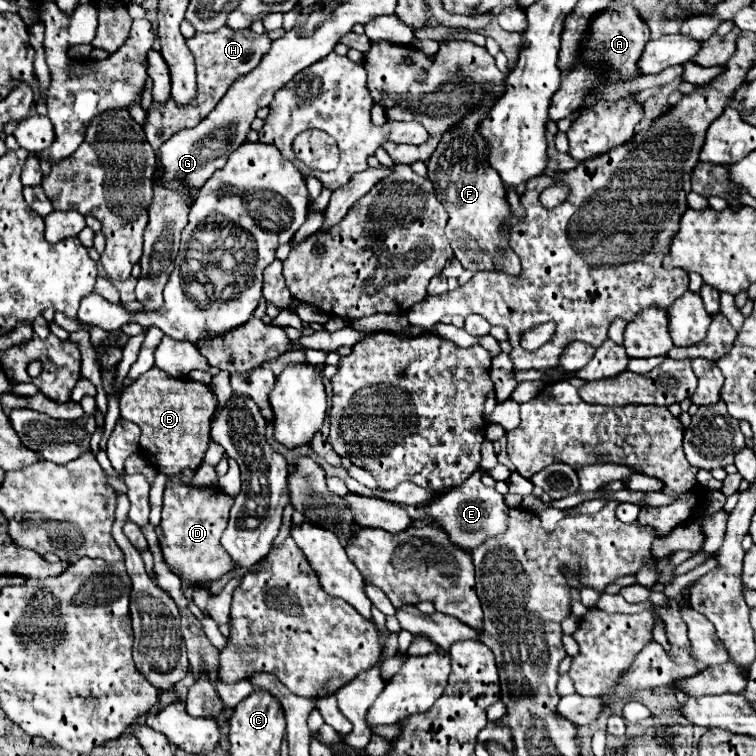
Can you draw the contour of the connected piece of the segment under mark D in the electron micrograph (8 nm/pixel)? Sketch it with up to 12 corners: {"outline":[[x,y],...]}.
{"outline":[[166,484],[160,548],[200,586],[232,570],[232,498]]}

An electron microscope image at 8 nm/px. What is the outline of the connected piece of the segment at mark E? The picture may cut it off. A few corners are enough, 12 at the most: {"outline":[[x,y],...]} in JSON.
{"outline":[[480,472],[436,496],[426,514],[472,552],[506,532],[510,506]]}

